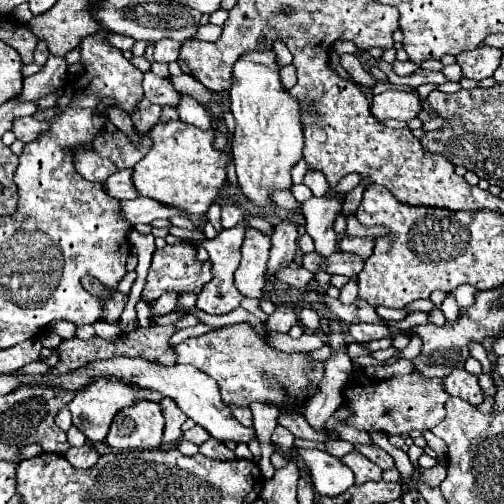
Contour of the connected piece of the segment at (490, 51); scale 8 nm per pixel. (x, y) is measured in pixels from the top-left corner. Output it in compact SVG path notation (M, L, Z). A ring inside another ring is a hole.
M478 46L474 50L456 54L456 60L462 66L462 74L474 80L484 80L492 76L494 70L500 66L500 58L502 58L502 52L490 46Z

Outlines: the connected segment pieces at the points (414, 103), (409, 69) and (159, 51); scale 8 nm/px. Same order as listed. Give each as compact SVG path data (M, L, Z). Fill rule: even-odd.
M390 88L390 90L386 90L386 92L372 98L370 110L378 120L400 118L400 120L408 122L408 120L412 120L420 114L422 100L420 100L416 90L406 92L406 90Z
M396 60L394 64L392 64L392 68L394 68L394 72L398 74L398 76L410 76L410 74L414 74L416 72L416 64L414 62L410 62L410 60L406 60L406 62L400 62L400 60Z
M160 40L154 44L154 60L158 62L172 62L178 58L180 42L174 40Z

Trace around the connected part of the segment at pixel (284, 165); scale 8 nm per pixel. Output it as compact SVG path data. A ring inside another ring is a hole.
M260 44L256 50L242 54L232 68L232 86L228 90L230 110L236 120L234 128L234 166L238 184L248 200L256 206L270 206L270 192L274 188L290 188L292 166L302 158L302 122L298 98L294 98L280 80L280 64L276 62L274 48Z

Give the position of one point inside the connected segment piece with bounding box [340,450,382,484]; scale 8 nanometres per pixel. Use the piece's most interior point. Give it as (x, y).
(364, 470)

